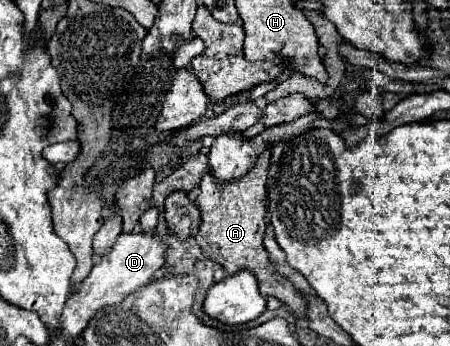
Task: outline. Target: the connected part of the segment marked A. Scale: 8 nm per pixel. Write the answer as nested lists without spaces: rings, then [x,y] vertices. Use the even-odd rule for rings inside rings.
[[[265,149],[251,171],[243,175],[241,179],[231,179],[225,183],[219,183],[211,171],[207,171],[199,185],[199,195],[195,199],[195,205],[201,211],[201,227],[195,235],[197,245],[201,247],[205,257],[211,257],[215,263],[223,265],[227,275],[235,273],[237,269],[249,269],[259,279],[261,293],[273,295],[279,301],[283,301],[295,317],[305,315],[305,301],[293,287],[293,283],[287,283],[283,275],[279,275],[269,261],[269,255],[263,247],[263,235],[265,235],[265,181],[269,171],[269,159],[271,149]]]

